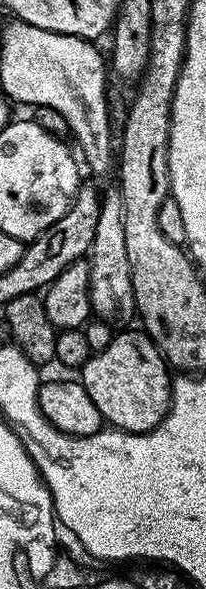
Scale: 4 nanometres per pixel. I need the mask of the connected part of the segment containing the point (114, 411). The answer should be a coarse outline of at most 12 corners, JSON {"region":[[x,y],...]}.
{"region":[[115,334],[81,383],[112,429],[167,417],[173,376],[150,336]]}

